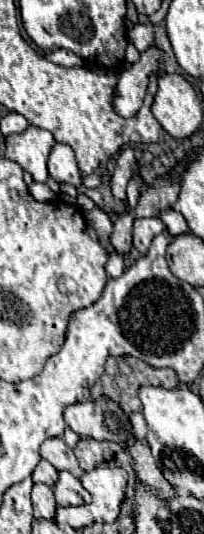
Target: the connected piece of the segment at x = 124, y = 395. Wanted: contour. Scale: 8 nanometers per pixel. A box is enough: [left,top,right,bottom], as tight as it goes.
[91,355,179,415]

